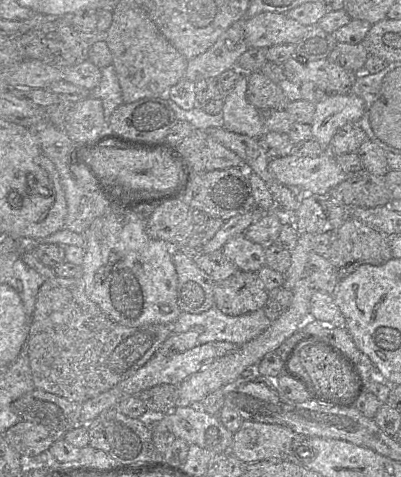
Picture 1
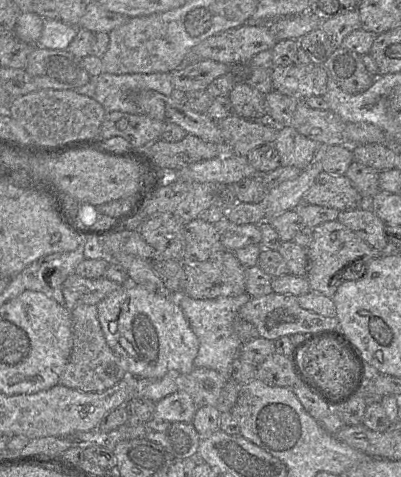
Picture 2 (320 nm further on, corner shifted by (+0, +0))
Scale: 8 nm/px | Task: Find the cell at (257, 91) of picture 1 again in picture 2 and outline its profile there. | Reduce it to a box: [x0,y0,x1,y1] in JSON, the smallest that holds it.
[228,84,268,119]

